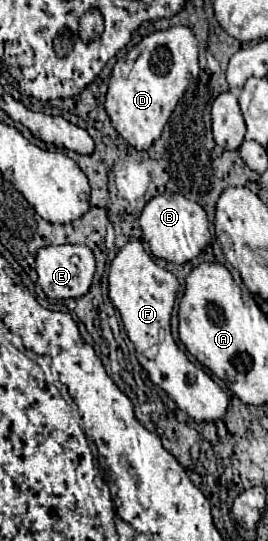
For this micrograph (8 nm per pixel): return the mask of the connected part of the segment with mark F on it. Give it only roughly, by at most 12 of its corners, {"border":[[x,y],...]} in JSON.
{"border":[[140,241],[110,265],[108,297],[140,365],[194,421],[228,395],[170,333],[180,289]]}

